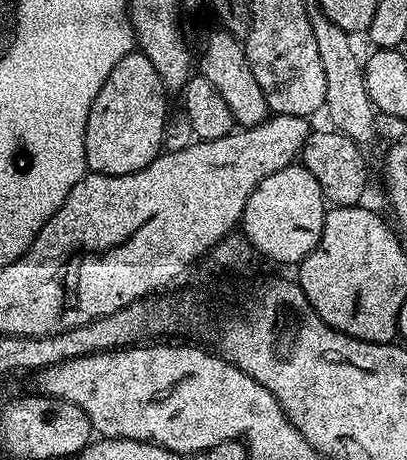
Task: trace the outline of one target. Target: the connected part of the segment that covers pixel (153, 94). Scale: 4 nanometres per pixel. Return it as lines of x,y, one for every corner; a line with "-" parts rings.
135,49
108,73
108,81
96,93
96,101
92,101
92,109
88,109
88,125
84,145
86,146
86,166
91,172
99,175
123,175
136,173
144,169
163,150
162,138
166,135
166,98
168,92
160,81
160,73
156,73
152,61
141,51

